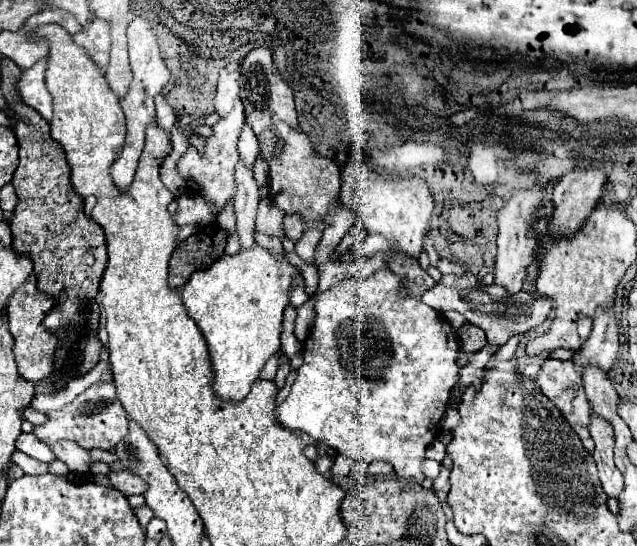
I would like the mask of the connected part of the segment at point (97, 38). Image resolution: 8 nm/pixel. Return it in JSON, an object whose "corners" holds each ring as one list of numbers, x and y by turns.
{"corners":[[95,19,85,31,73,35,75,43,85,47,89,51,89,55,93,57,93,61,105,69,109,65,109,51,111,51,111,33,109,33,109,25,107,21,99,21]]}

